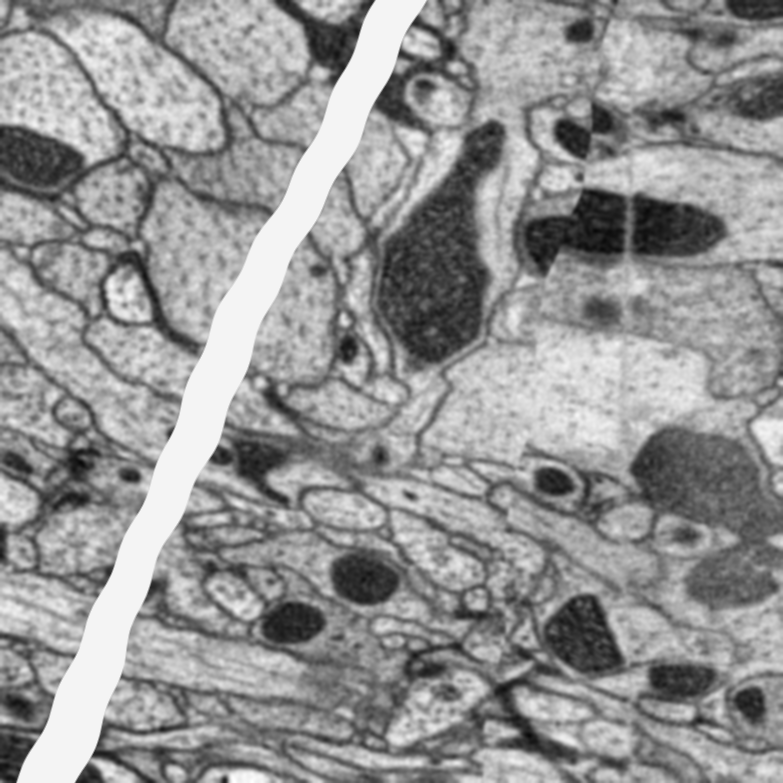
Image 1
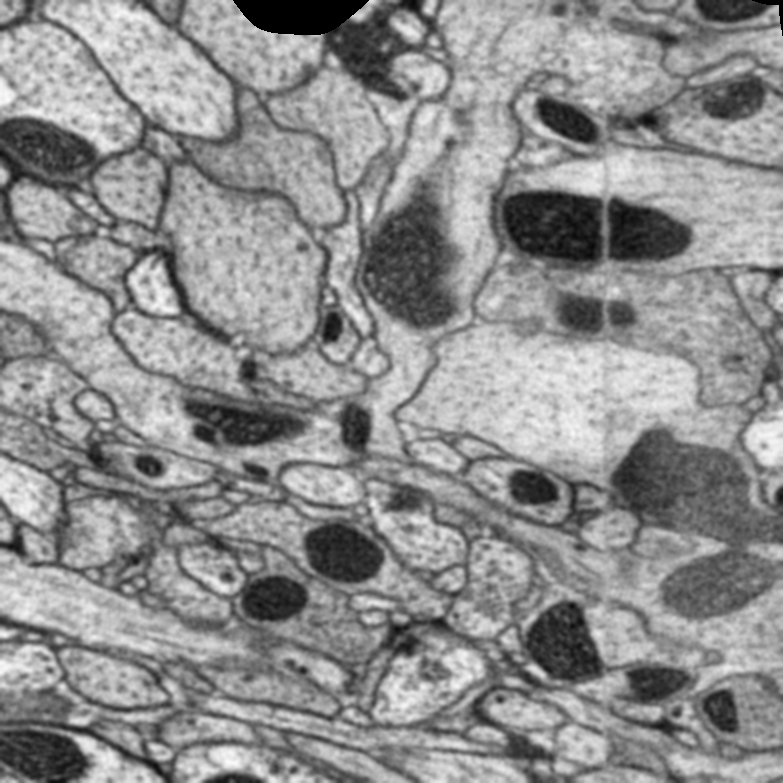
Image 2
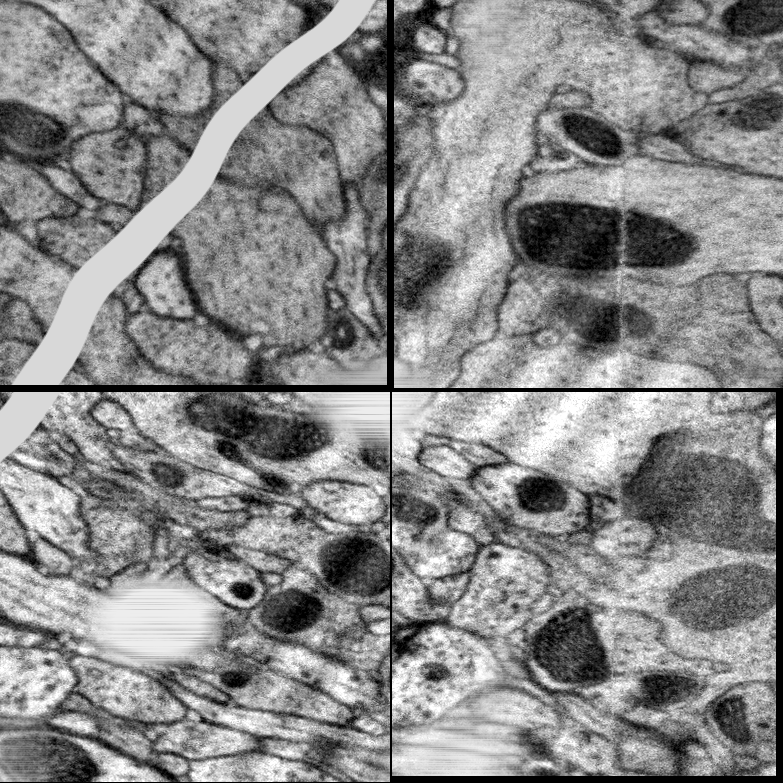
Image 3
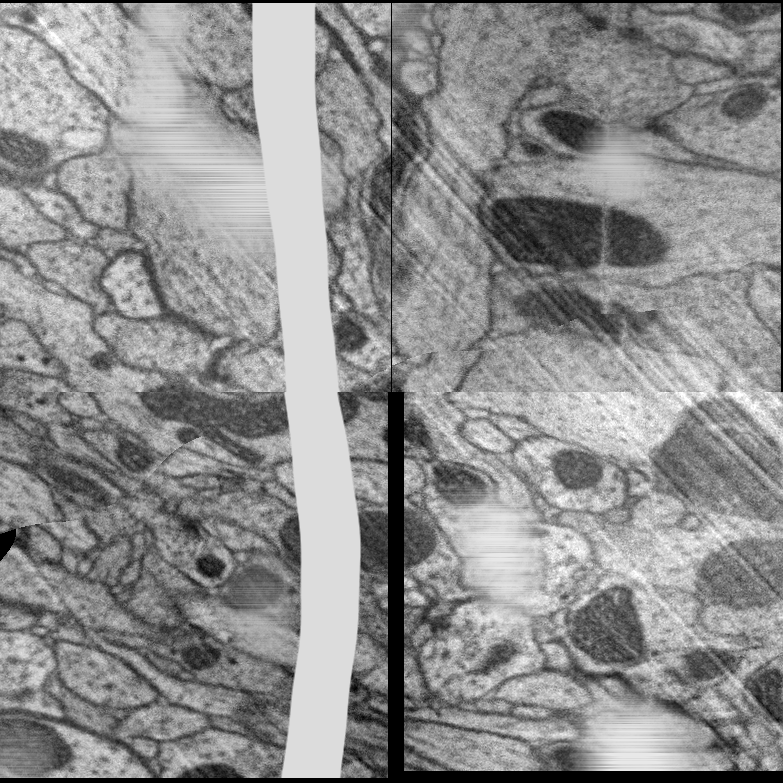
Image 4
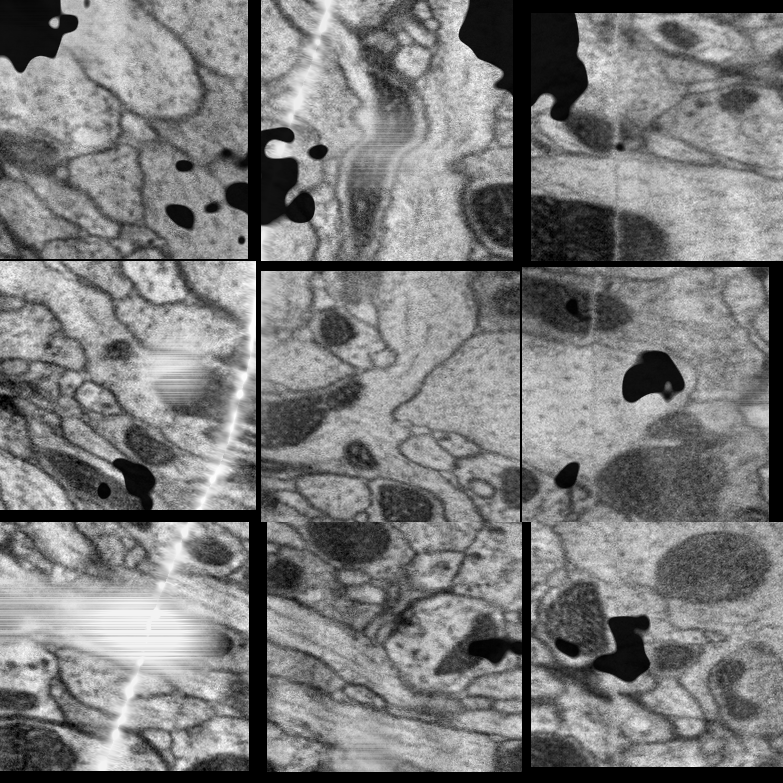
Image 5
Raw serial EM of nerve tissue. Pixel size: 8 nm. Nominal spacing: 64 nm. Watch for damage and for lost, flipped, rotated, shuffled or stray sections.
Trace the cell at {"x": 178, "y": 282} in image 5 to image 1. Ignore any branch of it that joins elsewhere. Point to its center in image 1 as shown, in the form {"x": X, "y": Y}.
{"x": 125, "y": 293}

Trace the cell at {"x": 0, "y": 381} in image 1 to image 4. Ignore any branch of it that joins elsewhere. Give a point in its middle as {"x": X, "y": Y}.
{"x": 34, "y": 392}

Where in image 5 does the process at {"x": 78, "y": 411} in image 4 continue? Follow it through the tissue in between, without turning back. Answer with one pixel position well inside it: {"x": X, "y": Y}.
{"x": 89, "y": 395}

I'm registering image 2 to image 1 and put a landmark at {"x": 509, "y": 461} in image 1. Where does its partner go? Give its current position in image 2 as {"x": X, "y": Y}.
{"x": 492, "y": 438}

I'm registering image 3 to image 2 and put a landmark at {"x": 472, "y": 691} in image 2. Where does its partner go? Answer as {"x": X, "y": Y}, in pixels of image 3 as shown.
{"x": 473, "y": 691}

